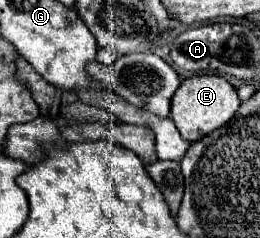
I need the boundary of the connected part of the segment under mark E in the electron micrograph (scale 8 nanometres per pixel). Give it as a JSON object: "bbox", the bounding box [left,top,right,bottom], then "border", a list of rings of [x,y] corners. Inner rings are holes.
{"bbox":[172,75,240,141],"border":[[[192,75],[180,83],[172,97],[172,121],[176,123],[180,135],[186,141],[200,139],[202,135],[208,135],[216,127],[222,127],[222,123],[228,123],[234,117],[234,111],[240,107],[240,99],[236,95],[236,89],[220,75]]]}

